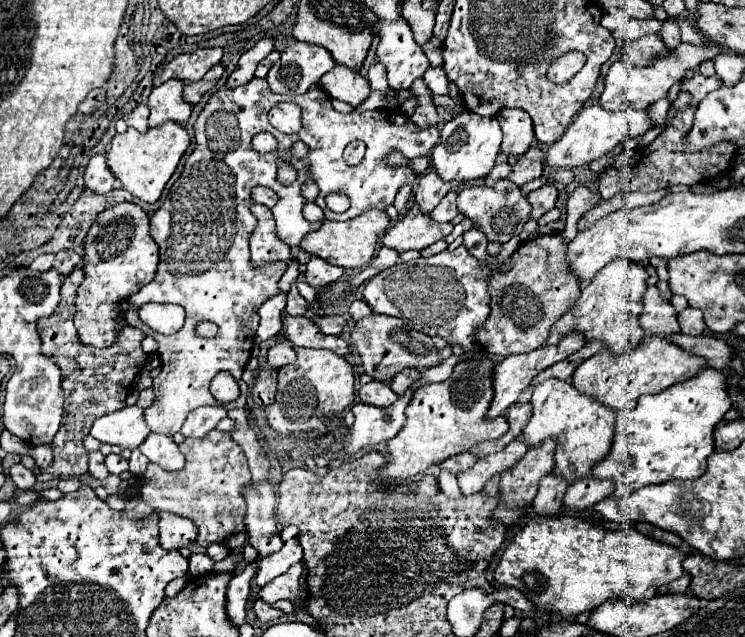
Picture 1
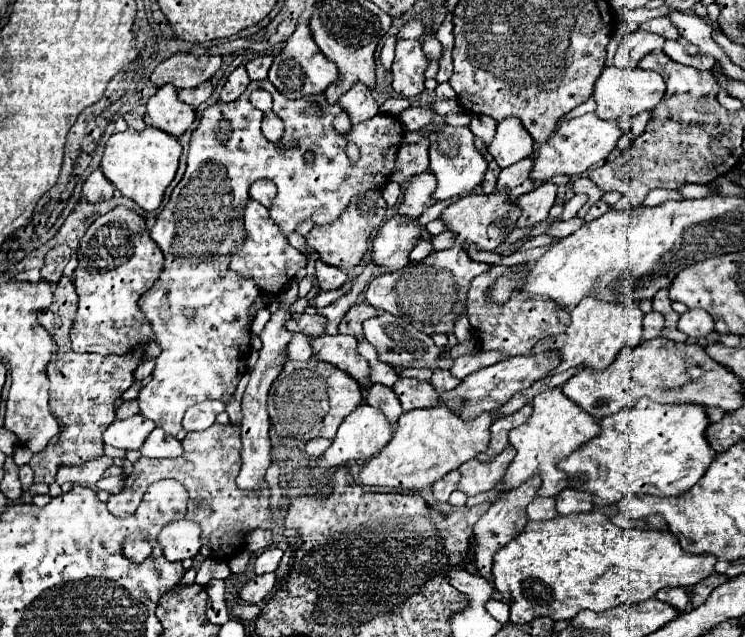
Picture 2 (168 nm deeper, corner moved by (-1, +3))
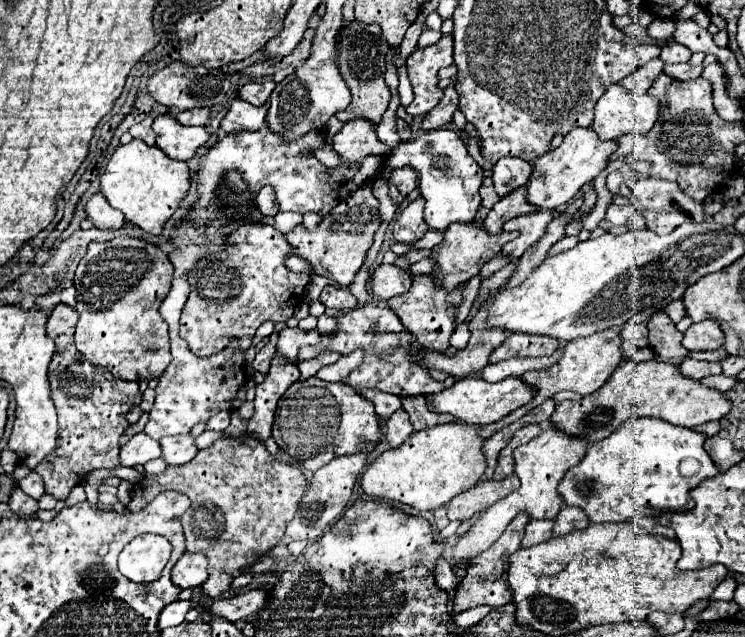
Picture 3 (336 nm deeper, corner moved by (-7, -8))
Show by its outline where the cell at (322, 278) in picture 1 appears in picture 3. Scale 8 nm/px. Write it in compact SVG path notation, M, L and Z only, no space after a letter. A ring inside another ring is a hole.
M325 286L319 300L327 308L337 308L337 310L351 310L357 306L355 296L347 288L339 288L339 286Z

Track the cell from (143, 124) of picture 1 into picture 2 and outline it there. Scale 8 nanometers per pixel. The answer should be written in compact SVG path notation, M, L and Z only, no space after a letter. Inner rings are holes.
M139 105L139 107L135 107L133 111L125 113L125 115L123 115L123 119L127 121L127 125L129 125L129 127L133 127L133 129L141 131L141 129L145 129L143 115L145 115L145 105Z

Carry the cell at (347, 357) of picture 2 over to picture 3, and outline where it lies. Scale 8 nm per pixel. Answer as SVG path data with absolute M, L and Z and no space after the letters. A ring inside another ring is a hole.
M367 388L367 392L361 392L373 406L377 416L381 418L389 418L395 410L401 408L401 400L399 396L391 396L387 392L379 392L377 388Z

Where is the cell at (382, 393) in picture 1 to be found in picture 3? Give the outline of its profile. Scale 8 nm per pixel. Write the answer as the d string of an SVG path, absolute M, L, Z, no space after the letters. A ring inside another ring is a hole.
M403 410L391 414L391 418L385 420L385 438L391 448L401 446L411 436L411 432L413 432L413 428L411 428L409 416Z

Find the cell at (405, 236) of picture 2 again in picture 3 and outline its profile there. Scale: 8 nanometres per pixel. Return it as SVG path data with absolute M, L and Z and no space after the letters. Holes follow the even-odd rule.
M379 264L371 278L371 294L379 300L405 294L411 288L411 274L395 264Z

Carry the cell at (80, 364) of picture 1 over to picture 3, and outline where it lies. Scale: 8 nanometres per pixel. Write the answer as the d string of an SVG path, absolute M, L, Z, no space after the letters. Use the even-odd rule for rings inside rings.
M57 348L49 364L51 398L59 416L57 448L35 472L45 482L45 492L57 500L65 500L73 486L77 486L91 470L113 470L119 466L119 438L129 426L125 414L141 402L137 382L115 380L107 370L89 364L75 348Z

